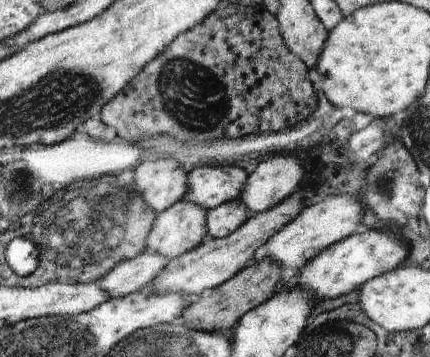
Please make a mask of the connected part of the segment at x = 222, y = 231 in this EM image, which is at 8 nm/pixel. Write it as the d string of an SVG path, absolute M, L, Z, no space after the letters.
M236 199L213 209L206 210L207 237L227 237L239 226L242 226L251 215L251 212Z

